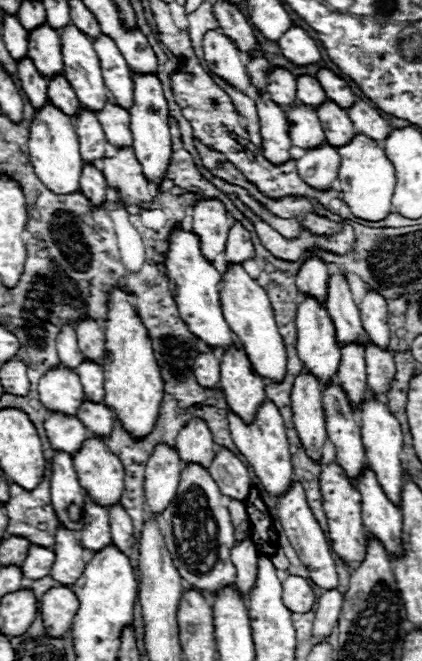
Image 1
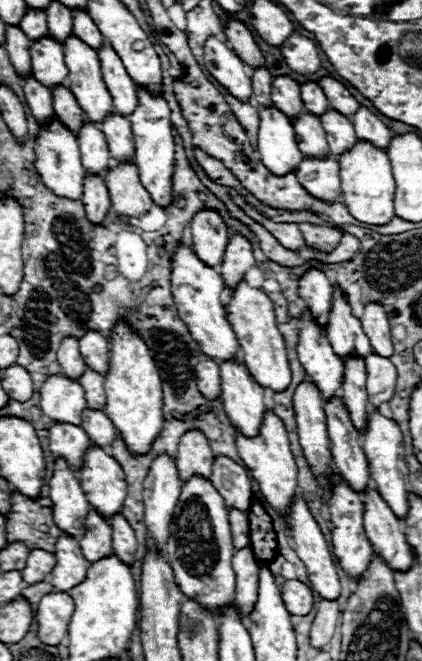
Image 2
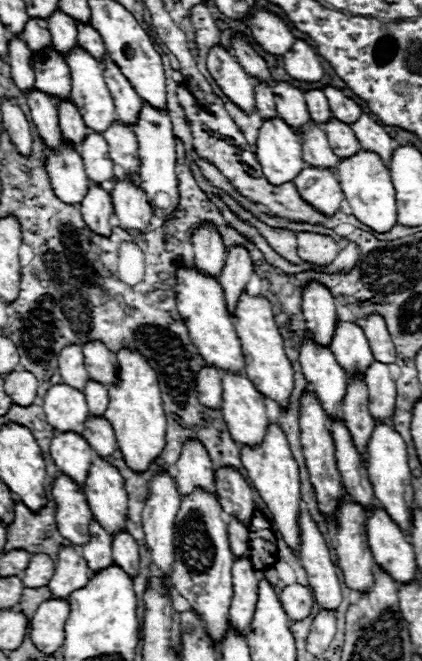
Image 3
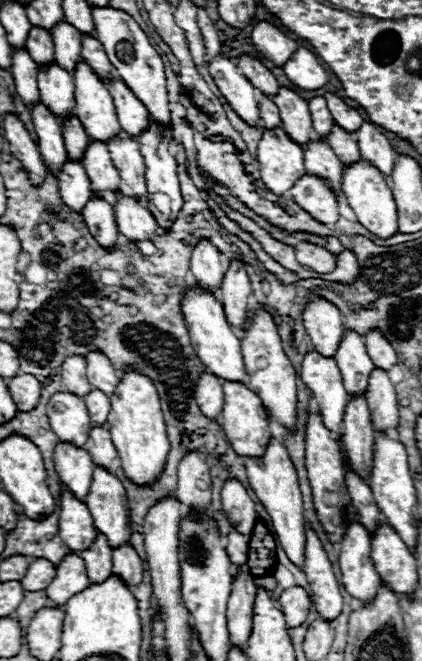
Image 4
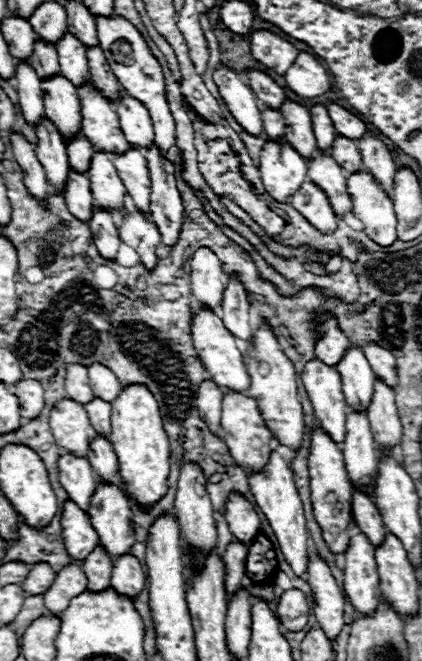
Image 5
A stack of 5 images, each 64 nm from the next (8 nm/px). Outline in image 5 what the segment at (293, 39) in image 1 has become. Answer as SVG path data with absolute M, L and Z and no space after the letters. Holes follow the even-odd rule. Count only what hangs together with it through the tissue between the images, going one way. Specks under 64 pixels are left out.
M300 52L286 72L286 82L302 98L314 98L330 88L326 68L308 52Z

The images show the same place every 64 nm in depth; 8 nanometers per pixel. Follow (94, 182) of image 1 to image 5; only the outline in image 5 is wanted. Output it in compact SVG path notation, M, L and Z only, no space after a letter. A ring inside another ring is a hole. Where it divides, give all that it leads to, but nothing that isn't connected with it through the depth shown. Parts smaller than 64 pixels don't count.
M94 206L92 218L88 220L88 224L90 224L90 232L92 232L92 238L94 238L94 244L96 244L98 252L104 258L114 260L116 252L118 252L118 246L120 246L120 236L118 236L118 230L114 226L112 212Z

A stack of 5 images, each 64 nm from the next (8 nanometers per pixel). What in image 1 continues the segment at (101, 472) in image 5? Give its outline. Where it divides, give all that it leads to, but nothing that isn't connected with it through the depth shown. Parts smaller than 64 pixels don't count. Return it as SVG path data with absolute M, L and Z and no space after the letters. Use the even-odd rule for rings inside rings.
M84 400L84 404L80 404L76 416L84 422L84 426L92 434L96 434L100 438L106 438L112 432L114 416L106 404L96 404L96 402Z

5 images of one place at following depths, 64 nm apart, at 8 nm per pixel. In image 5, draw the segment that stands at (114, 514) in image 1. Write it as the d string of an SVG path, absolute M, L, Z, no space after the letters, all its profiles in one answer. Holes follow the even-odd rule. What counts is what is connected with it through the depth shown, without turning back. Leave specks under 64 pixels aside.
M124 554L114 558L112 568L112 586L130 598L134 598L146 584L146 574L140 560L134 554Z

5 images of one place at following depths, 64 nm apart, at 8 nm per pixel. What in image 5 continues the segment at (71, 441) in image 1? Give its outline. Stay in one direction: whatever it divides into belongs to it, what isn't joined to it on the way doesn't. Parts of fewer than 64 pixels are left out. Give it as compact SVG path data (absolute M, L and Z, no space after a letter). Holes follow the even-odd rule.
M64 452L62 456L58 456L58 476L68 496L80 508L88 510L90 496L94 494L96 484L98 484L98 476L94 474L90 462L86 458L78 458Z

